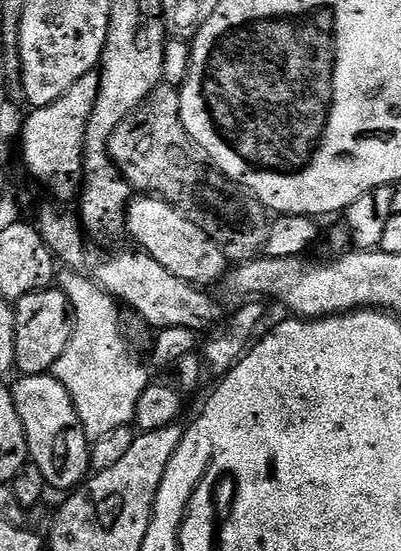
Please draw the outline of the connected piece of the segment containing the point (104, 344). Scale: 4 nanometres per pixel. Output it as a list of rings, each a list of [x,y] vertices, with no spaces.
[[[65,269],[62,275],[60,272],[59,290],[69,302],[73,332],[67,349],[63,349],[63,357],[55,361],[51,374],[66,387],[89,437],[109,435],[120,427],[130,426],[147,378],[144,369],[125,348],[125,339],[121,336],[122,308],[88,274],[77,269]]]

